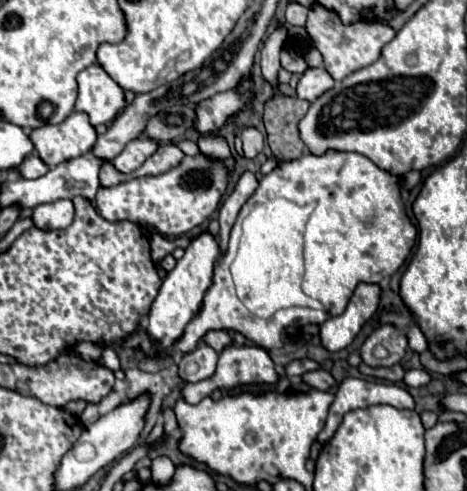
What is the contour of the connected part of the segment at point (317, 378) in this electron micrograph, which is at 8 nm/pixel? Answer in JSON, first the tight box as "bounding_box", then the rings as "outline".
{"bounding_box":[302,371,338,391],"outline":[[[308,371],[308,373],[302,375],[302,379],[308,385],[312,385],[314,389],[322,389],[322,391],[328,391],[328,389],[336,389],[338,387],[336,379],[328,371]]]}

